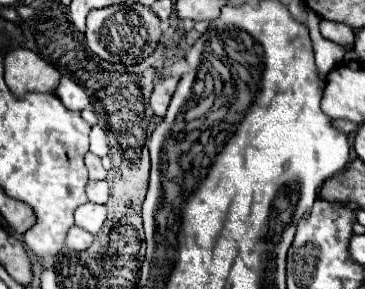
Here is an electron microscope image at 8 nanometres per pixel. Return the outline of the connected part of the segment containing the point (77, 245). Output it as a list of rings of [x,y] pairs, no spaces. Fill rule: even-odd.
[[[72,226],[68,236],[66,236],[66,246],[70,250],[74,250],[74,252],[82,252],[82,250],[90,248],[92,240],[94,240],[94,236],[90,232],[86,232],[86,230],[78,228],[78,226]]]

